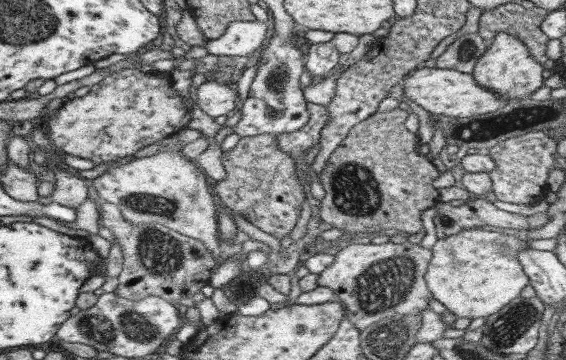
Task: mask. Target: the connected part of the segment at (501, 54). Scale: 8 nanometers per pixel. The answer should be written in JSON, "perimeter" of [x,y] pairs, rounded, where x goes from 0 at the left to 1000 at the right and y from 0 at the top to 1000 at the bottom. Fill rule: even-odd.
{"perimeter":[[[894,86],[876,92],[873,114],[866,117],[855,150],[841,169],[834,197],[834,211],[841,228],[876,253],[880,264],[894,269],[898,278],[919,278],[928,267],[936,267],[945,250],[961,236],[958,200],[968,181],[943,167],[936,150],[936,136],[929,133],[926,114],[915,103],[894,92]]]}

